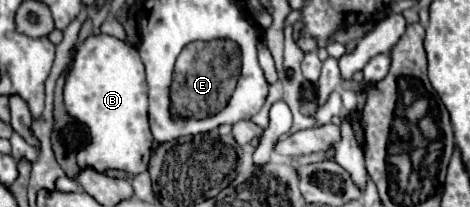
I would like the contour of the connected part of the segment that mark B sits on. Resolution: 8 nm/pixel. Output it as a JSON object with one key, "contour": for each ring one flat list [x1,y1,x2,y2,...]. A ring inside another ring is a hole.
{"contour":[[92,34,82,44,76,44,72,48,72,66,66,74,64,82,64,106,66,112,88,126,90,130,90,142,82,150,78,150,76,160,78,166,106,172,106,170,124,170,130,174,140,174,148,170,148,162,153,152,154,142,148,122,148,86,146,86,146,74,144,64,140,60,140,54,130,44,104,36,104,34]]}

